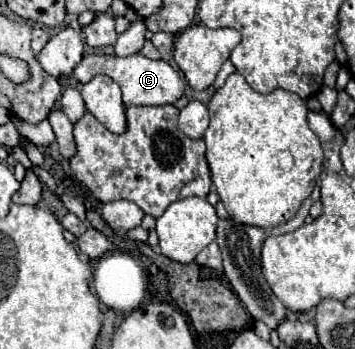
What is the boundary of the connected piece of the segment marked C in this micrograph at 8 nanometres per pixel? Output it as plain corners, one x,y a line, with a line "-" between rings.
87,54
83,56
81,64
75,68
73,76
79,82
89,82
97,74
105,74
113,78
123,92
123,102
127,106
163,106
163,104
175,104
185,90
185,76
181,70
173,68
165,60
149,60
143,54
133,54
133,56
95,56

